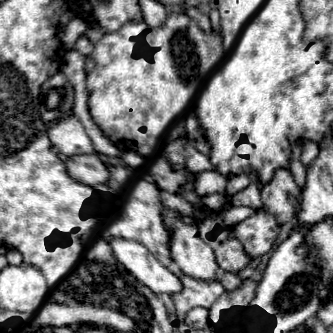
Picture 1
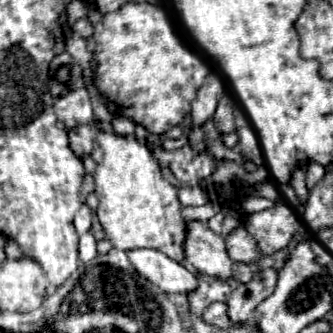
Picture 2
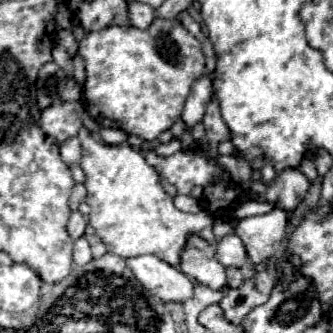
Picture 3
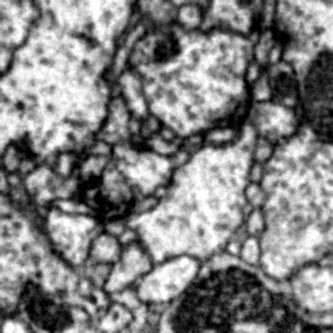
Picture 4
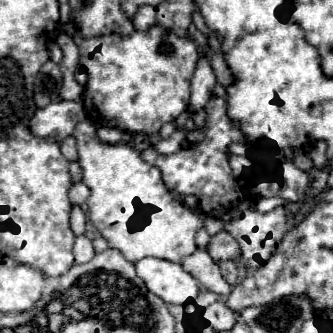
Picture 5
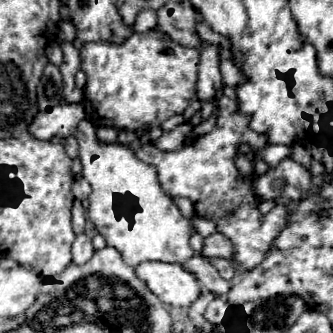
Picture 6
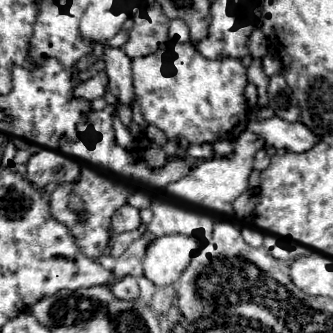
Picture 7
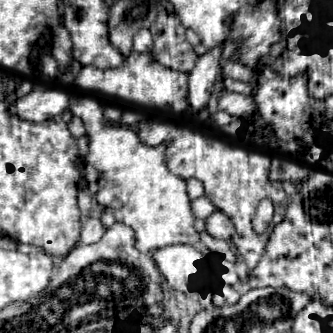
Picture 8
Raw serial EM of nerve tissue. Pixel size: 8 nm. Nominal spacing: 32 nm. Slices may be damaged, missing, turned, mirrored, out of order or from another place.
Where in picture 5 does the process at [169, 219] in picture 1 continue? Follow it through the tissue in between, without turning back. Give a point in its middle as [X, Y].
[207, 272]

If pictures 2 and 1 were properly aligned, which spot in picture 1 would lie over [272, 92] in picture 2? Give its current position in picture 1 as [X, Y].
[271, 71]

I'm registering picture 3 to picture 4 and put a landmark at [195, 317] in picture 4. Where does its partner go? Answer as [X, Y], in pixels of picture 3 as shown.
[137, 317]

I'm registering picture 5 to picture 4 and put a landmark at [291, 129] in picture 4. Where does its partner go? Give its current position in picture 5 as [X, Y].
[41, 129]

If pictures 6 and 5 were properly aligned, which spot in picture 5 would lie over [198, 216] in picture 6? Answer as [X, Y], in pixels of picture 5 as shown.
[202, 213]

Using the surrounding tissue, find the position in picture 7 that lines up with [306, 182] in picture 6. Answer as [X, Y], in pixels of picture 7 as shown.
[30, 173]

